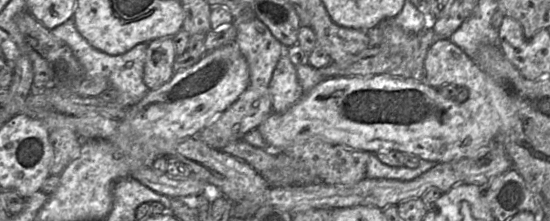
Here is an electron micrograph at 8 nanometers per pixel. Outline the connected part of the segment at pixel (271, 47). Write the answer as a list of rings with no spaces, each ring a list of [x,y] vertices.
[[[256,18],[236,23],[236,46],[247,61],[248,87],[268,87],[274,69],[284,53],[283,45]]]

